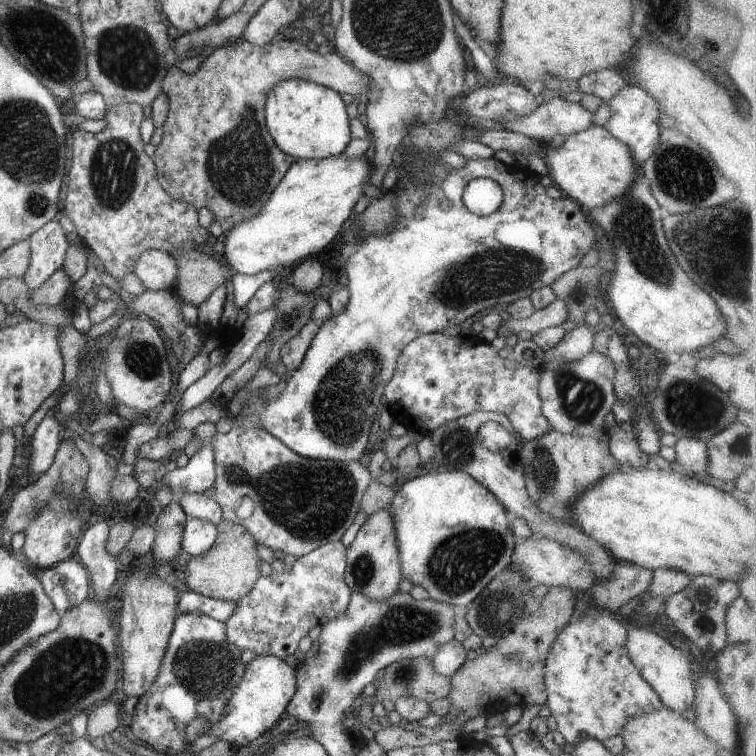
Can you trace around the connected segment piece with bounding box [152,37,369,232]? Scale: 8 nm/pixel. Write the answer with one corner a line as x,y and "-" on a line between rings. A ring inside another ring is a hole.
281,38
263,46
235,41
217,47
203,59
194,73
187,74
171,65
160,84
160,91
169,100
168,111
162,124
161,141
155,147
152,161
157,168
157,180
161,188
177,202
190,204
196,209
207,208
213,213
214,221
224,232
241,220
255,216
261,206
269,200
275,184
295,158
277,148
265,124
265,98
269,90
282,80
303,79
325,86
337,94
365,95
369,78
353,68
345,59
333,53
320,55
305,47
304,39

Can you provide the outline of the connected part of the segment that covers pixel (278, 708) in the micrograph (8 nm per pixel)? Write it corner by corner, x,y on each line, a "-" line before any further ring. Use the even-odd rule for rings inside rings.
256,655
244,666
243,676
233,689
231,698
223,706
221,718
205,730
205,734
219,738
219,741
225,740
237,749
249,745
251,740
266,732
285,711
296,691
295,671
283,659
273,655

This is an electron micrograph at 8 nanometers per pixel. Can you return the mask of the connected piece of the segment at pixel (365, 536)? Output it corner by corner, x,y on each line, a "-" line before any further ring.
381,508
367,515
354,539
346,547
346,565
343,580
352,592
359,592
373,602
387,600
393,592
397,592
397,584
402,579
399,566
398,542
395,542
393,520
389,508

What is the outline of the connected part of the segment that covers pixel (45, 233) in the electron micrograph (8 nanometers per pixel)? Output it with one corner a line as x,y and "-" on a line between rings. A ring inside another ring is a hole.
58,218
40,226
27,238
29,242
29,264
21,280
27,288
37,291
47,277
62,267
63,257
67,250
67,238
59,224

